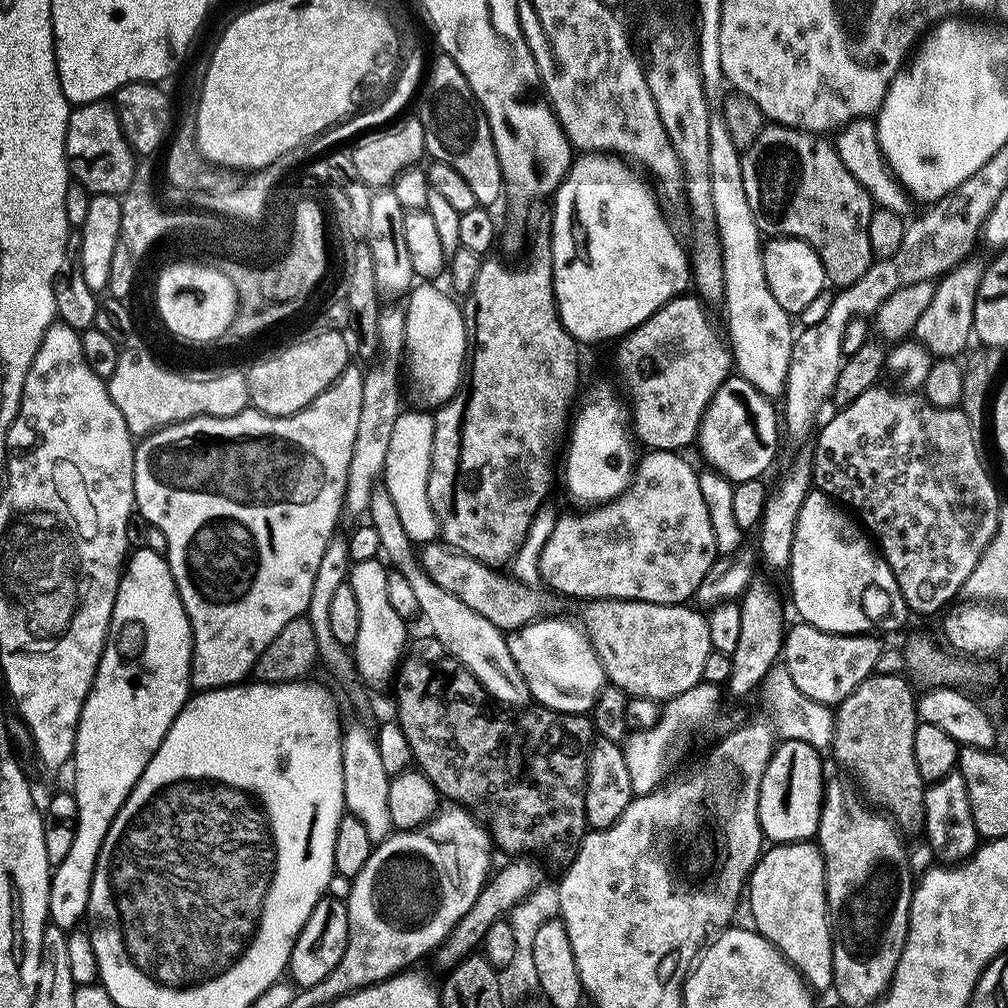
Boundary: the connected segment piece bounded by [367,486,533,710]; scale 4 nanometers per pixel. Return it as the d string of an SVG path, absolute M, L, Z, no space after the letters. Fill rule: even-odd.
M377 486L374 490L367 515L372 516L370 527L378 530L380 547L387 563L394 569L395 575L397 572L408 583L421 614L432 627L431 635L441 640L445 649L476 675L478 682L482 682L482 686L497 705L509 710L527 709L533 703L532 691L514 662L514 654L510 654L508 636L427 576L417 547L412 543L410 534L406 534L406 526L402 526L398 506L394 506L394 498L390 498L390 490L386 486Z

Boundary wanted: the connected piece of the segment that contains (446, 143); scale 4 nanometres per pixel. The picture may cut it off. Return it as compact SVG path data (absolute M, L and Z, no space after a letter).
M443 54L437 56L437 60L434 61L433 64L431 61L430 67L427 69L426 79L422 84L422 91L418 96L418 104L420 100L420 112L418 112L418 118L422 122L424 133L426 134L427 155L429 157L432 156L431 159L435 161L435 163L445 164L446 166L454 166L454 170L458 170L458 174L462 174L462 178L466 178L466 186L470 189L470 191L472 191L472 193L474 193L474 198L476 199L477 205L479 205L479 207L489 210L495 209L495 204L498 203L500 199L502 201L505 199L506 189L504 187L504 175L502 174L502 166L498 162L498 150L494 146L494 134L490 130L490 122L486 118L484 107L480 105L478 98L474 94L474 90L470 86L470 82L466 82L466 74L462 74L462 70L458 70L458 66L449 58L449 56Z

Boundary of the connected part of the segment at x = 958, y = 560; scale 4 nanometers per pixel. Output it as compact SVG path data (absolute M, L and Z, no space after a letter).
M871 388L866 390L866 394L862 394L862 398L858 398L858 402L839 409L835 413L837 416L824 429L822 429L823 427L819 429L819 432L821 431L820 437L816 440L816 452L814 451L814 480L819 491L820 488L824 491L821 493L825 497L839 502L845 509L855 513L859 523L870 533L871 539L878 545L884 561L890 566L890 570L894 570L894 578L898 578L898 586L902 590L902 598L906 602L909 613L916 615L917 612L920 616L938 615L937 617L939 617L953 603L951 600L956 595L959 597L963 593L966 582L970 582L970 574L974 574L974 570L978 570L978 562L982 558L982 554L986 554L990 542L996 537L1002 505L1000 505L1000 496L996 493L996 484L992 481L992 476L988 473L983 458L980 457L980 448L976 445L978 437L971 429L970 418L965 412L960 408L942 410L938 406L934 406L922 394L910 392L910 398L914 398L910 400L912 406L902 408L898 404L898 408L894 408L896 412L882 414L884 398L872 394Z

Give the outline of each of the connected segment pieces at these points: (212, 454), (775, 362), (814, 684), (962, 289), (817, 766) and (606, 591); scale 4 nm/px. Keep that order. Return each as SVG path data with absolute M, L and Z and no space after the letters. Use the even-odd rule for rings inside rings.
M349 366L345 372L340 375L338 382L334 382L334 386L330 386L330 390L326 390L326 394L318 397L313 404L306 410L302 410L293 416L267 416L255 410L249 410L231 416L230 418L218 418L217 416L199 416L193 420L187 420L181 424L171 424L169 428L163 428L150 436L143 437L136 445L136 465L134 466L134 486L136 487L136 507L139 515L144 515L144 520L148 524L153 524L158 531L164 535L164 544L168 547L166 551L166 559L170 570L174 574L174 582L178 586L178 594L182 598L182 602L186 606L186 614L192 623L192 686L197 693L214 692L217 688L230 688L240 686L245 683L255 673L256 663L262 658L262 654L266 654L266 650L270 646L270 642L274 642L274 638L278 638L278 634L282 634L282 630L286 630L286 626L290 626L290 622L307 617L308 607L312 604L312 595L316 592L316 579L320 576L320 567L324 564L324 559L328 556L328 547L332 544L332 535L336 532L336 527L340 524L341 516L346 510L346 501L348 498L348 475L350 474L350 462L354 458L354 441L358 439L358 421L362 418L362 390L364 389L365 369L362 367ZM196 436L220 436L216 440L216 448L212 444L203 444Z
M718 94L718 96L711 96L707 99L707 103L713 111L710 116L710 172L712 178L712 198L714 198L714 210L715 210L715 229L717 231L717 236L722 243L722 256L723 256L723 268L724 268L724 280L725 280L725 296L723 300L724 308L726 308L726 314L728 316L728 341L733 352L733 363L739 377L750 382L751 385L755 386L758 391L771 400L778 400L783 397L785 392L785 386L788 384L790 362L793 361L793 346L795 344L796 329L794 330L792 322L794 324L793 317L781 307L781 305L776 301L772 292L769 290L769 284L766 278L766 272L764 270L764 240L760 227L757 226L757 217L750 208L749 198L746 195L746 184L743 181L742 175L742 153L734 146L734 141L730 137L730 130L728 130L728 124L726 124L726 118L723 116L722 112L718 109L721 109L724 104L724 99L726 99L728 94Z
M803 622L797 625L797 628L787 629L782 664L806 698L827 706L839 706L858 690L858 686L862 686L862 682L877 675L880 644L875 635L835 636Z
M972 258L959 264L955 271L948 273L936 284L934 300L927 307L926 314L919 319L914 333L915 340L926 346L926 350L931 352L933 357L955 360L969 351L968 343L973 343L976 330L976 323L972 319L976 313L976 299L984 281L985 271L985 265L980 265Z
M785 740L777 747L762 778L760 821L765 841L773 845L798 844L819 837L826 791L824 760L820 756L821 749L804 741Z
M655 450L647 453L648 457L639 461L631 484L616 500L584 510L581 516L561 515L560 521L554 529L554 534L546 542L541 551L540 572L543 583L553 593L561 597L566 596L588 596L589 601L601 600L636 600L639 603L658 603L687 605L692 596L695 597L704 585L704 580L710 575L712 569L718 564L718 542L714 538L714 525L710 523L710 510L706 510L706 498L702 498L702 486L700 485L700 472L690 461L687 455L679 452L657 452Z

